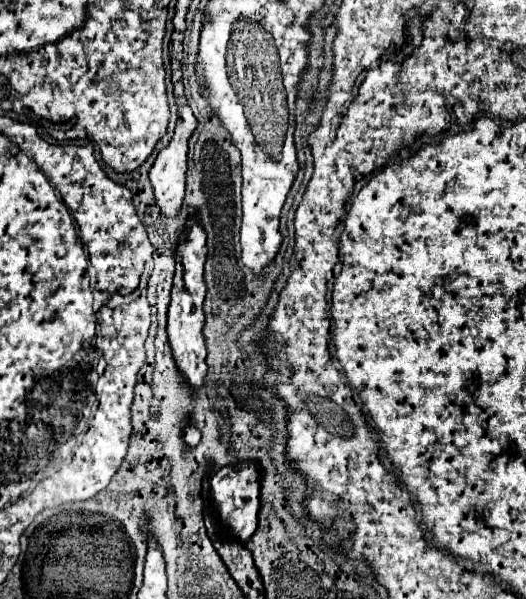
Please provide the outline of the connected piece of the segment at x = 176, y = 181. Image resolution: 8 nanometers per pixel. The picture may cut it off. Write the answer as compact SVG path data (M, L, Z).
M176 81L174 83L174 97L176 97L176 103L178 103L178 121L176 121L176 129L174 129L174 135L170 139L170 143L158 153L152 169L150 169L150 183L154 187L154 193L156 193L156 201L158 201L158 207L162 209L162 213L166 217L174 217L178 211L180 211L180 205L182 205L182 199L184 199L184 183L186 183L186 153L188 153L188 139L190 135L194 133L198 121L190 109L190 105L186 103L186 97L184 97L184 85L182 81Z

